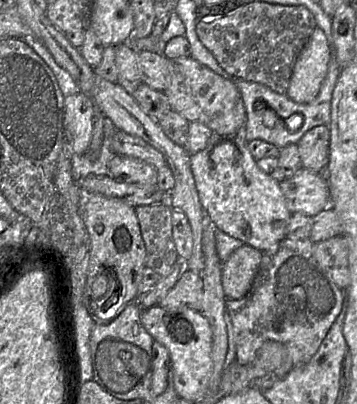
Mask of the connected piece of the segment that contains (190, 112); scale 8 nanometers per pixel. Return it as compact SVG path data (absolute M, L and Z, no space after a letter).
M191 57L169 59L169 85L163 91L171 110L188 122L199 122L221 135L236 134L245 127L245 105L238 88Z

